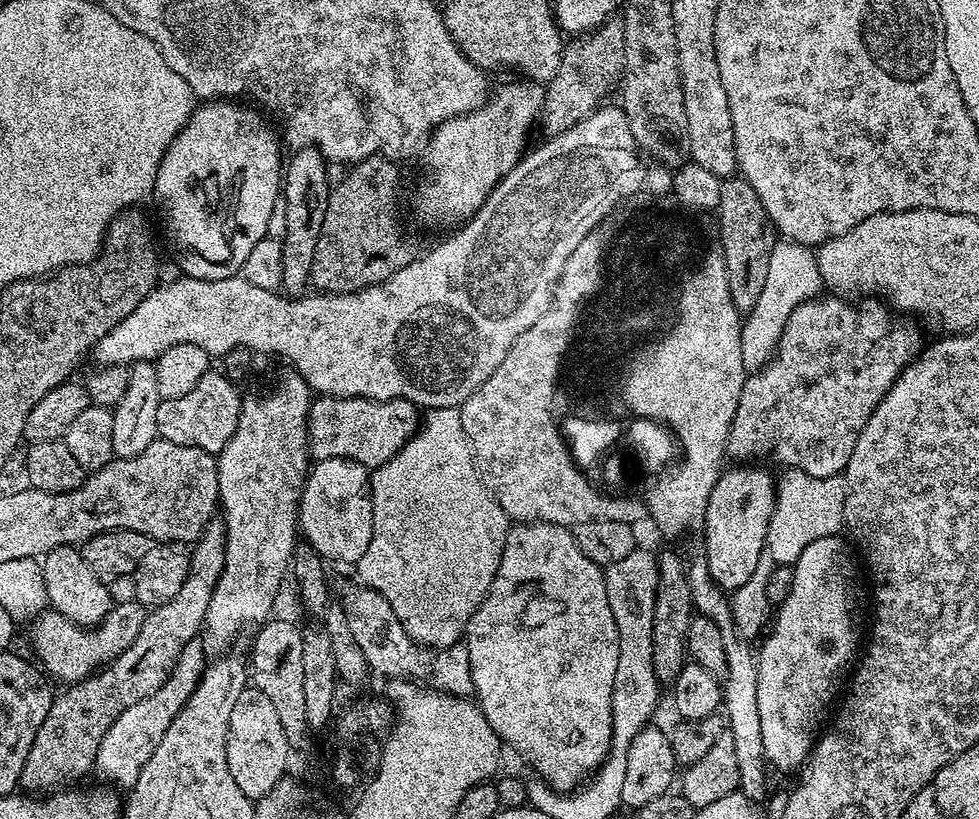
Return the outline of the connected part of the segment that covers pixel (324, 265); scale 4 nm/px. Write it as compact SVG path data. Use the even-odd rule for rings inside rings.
M371 156L351 165L340 184L331 185L317 250L314 251L310 279L313 289L324 294L361 292L363 288L390 279L398 269L406 267L414 259L412 244L404 240L404 228L400 225L400 168L397 161L389 160L387 156Z

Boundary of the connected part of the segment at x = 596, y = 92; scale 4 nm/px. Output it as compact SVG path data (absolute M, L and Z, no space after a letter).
M613 18L600 25L591 34L580 34L575 38L569 39L565 43L562 52L562 62L554 74L554 78L547 81L544 88L544 108L540 112L538 121L539 127L544 127L544 136L551 138L570 130L578 122L582 122L591 112L596 111L604 92L608 92L617 87L618 81L624 74L624 55L626 54L626 38L624 37L624 25L619 19Z

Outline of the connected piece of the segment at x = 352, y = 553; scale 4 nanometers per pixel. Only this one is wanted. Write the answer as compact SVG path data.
M337 456L317 461L300 493L298 526L305 541L324 560L340 560L348 566L355 565L366 554L373 537L371 471L353 459Z

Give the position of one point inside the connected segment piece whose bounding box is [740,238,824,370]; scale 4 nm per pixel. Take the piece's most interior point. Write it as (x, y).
(793, 278)

